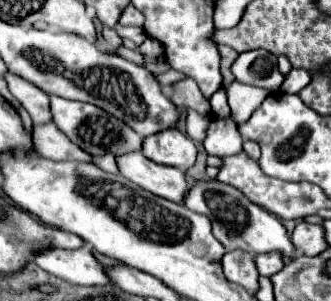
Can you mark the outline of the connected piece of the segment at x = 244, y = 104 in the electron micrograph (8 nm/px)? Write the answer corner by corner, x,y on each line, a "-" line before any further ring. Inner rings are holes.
237,80
233,84
229,84
225,90
227,90
229,106
231,106
231,118
239,124
243,124
247,120
247,116
251,116
251,112
269,96
269,92
265,92
265,88
247,86

